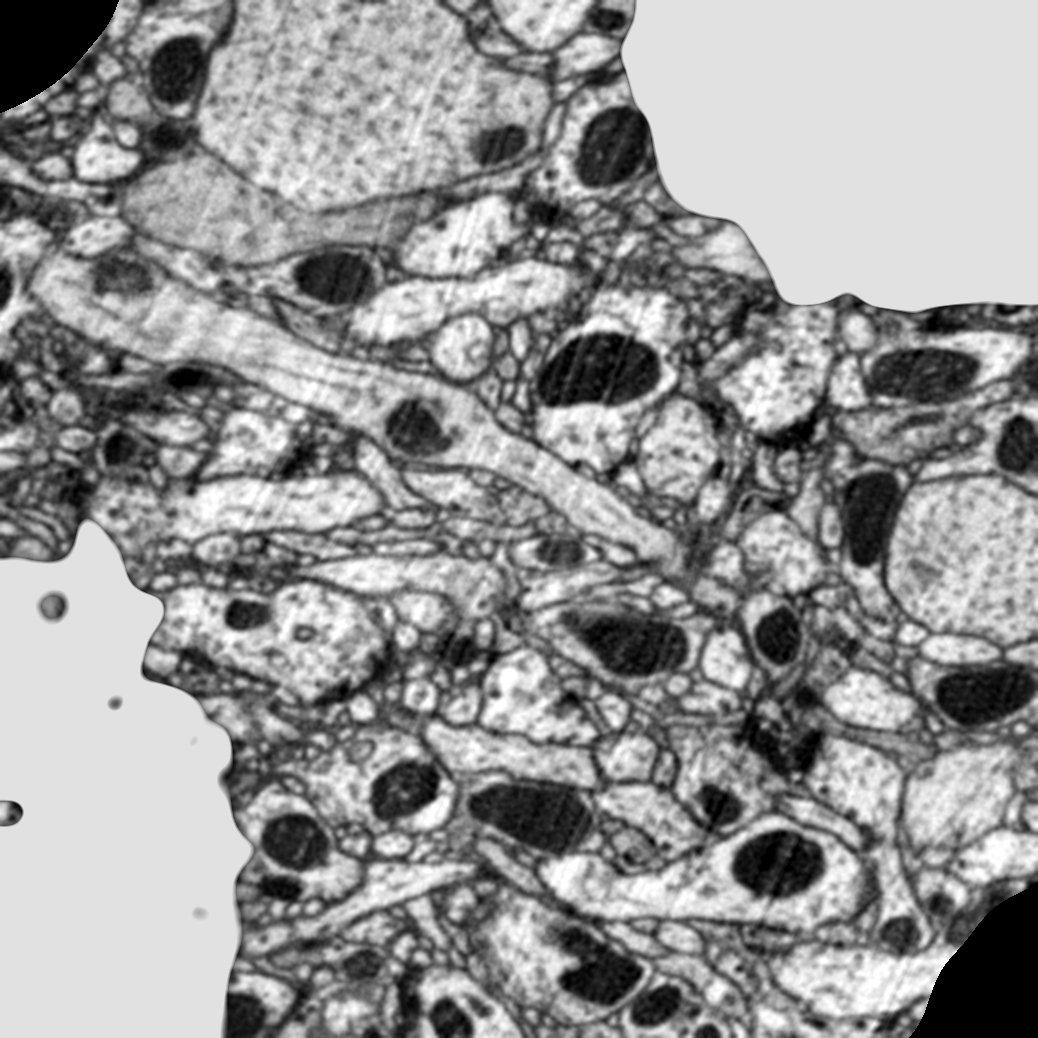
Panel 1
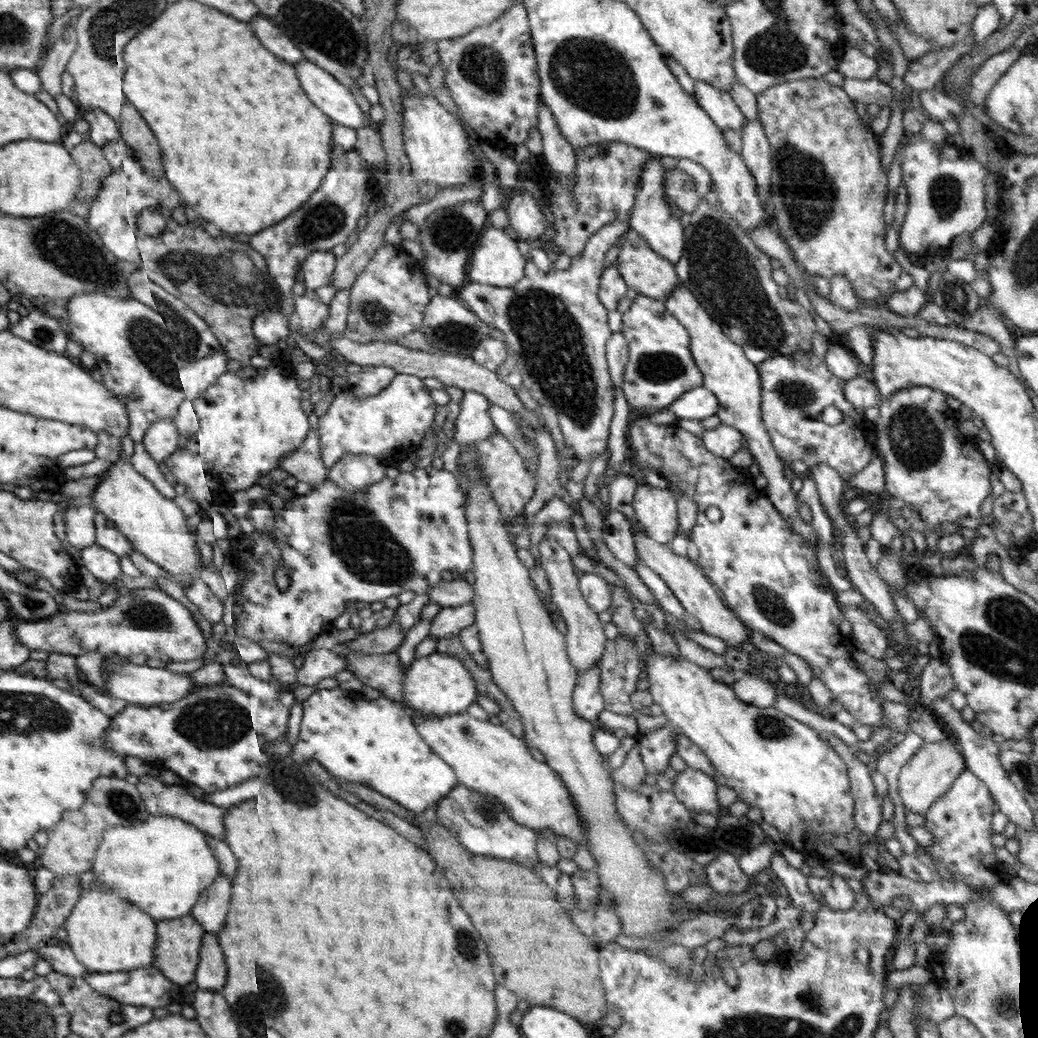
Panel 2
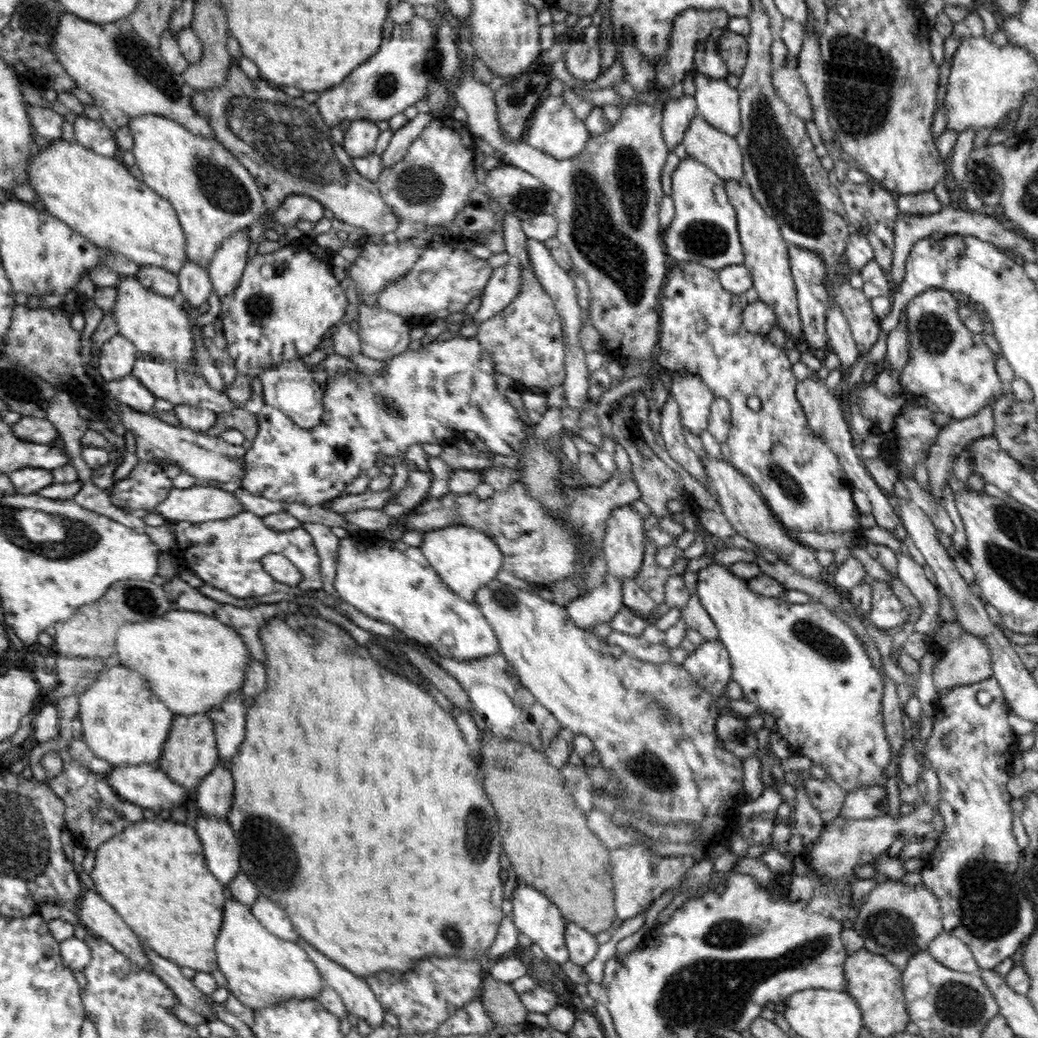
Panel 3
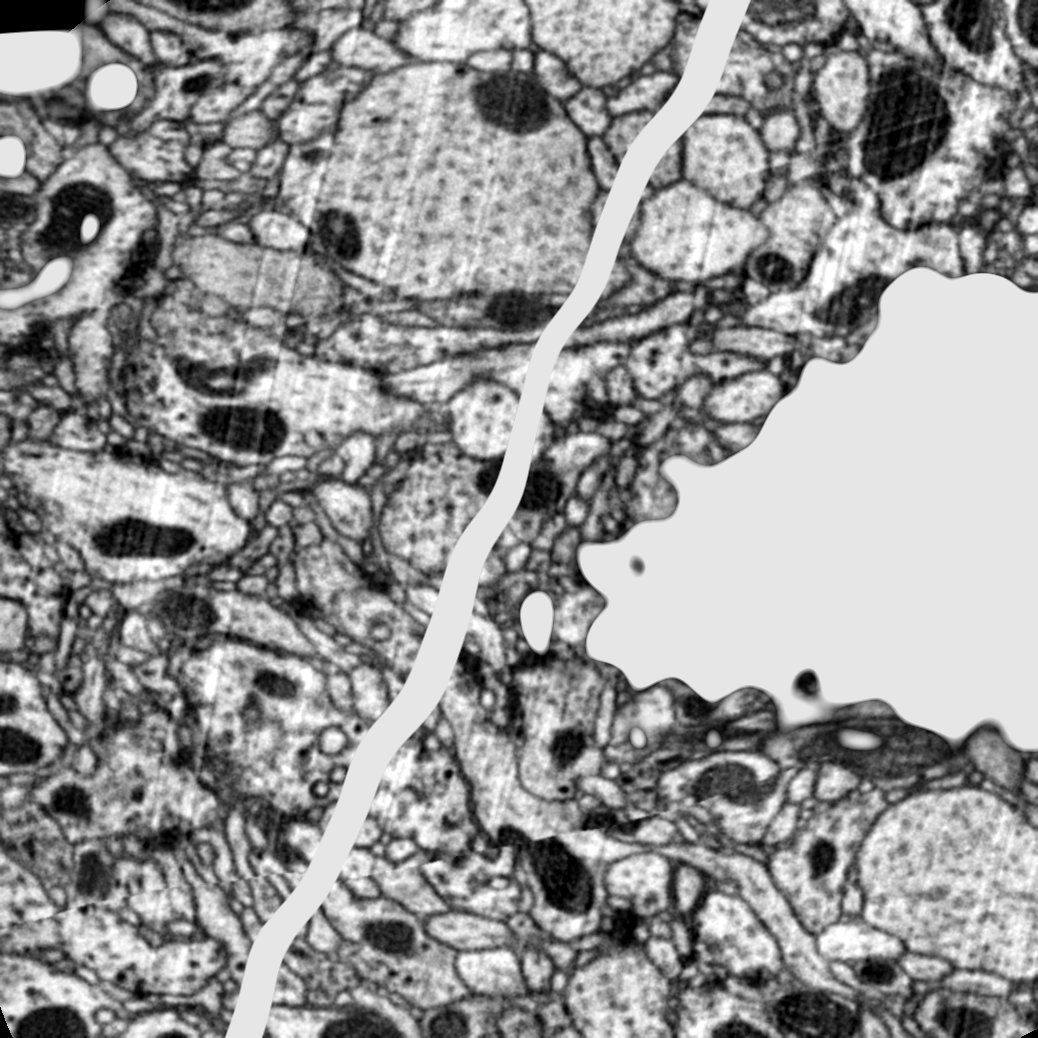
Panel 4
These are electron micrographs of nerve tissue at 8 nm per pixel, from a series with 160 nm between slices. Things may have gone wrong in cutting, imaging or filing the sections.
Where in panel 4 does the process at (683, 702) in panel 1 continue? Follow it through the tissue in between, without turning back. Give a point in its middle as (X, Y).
(661, 952)

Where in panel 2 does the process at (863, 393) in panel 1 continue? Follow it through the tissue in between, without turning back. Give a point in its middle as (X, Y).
(194, 380)

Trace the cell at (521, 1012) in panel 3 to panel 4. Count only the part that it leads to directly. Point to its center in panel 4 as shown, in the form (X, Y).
(250, 131)

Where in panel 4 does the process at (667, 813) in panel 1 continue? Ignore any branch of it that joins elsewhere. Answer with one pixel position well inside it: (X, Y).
(496, 972)

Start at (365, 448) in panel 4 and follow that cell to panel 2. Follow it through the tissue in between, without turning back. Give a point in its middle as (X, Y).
(587, 702)

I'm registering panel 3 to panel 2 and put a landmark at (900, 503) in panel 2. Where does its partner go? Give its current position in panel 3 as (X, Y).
(918, 404)

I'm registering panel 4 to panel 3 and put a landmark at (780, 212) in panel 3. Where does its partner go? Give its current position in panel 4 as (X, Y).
(398, 920)

